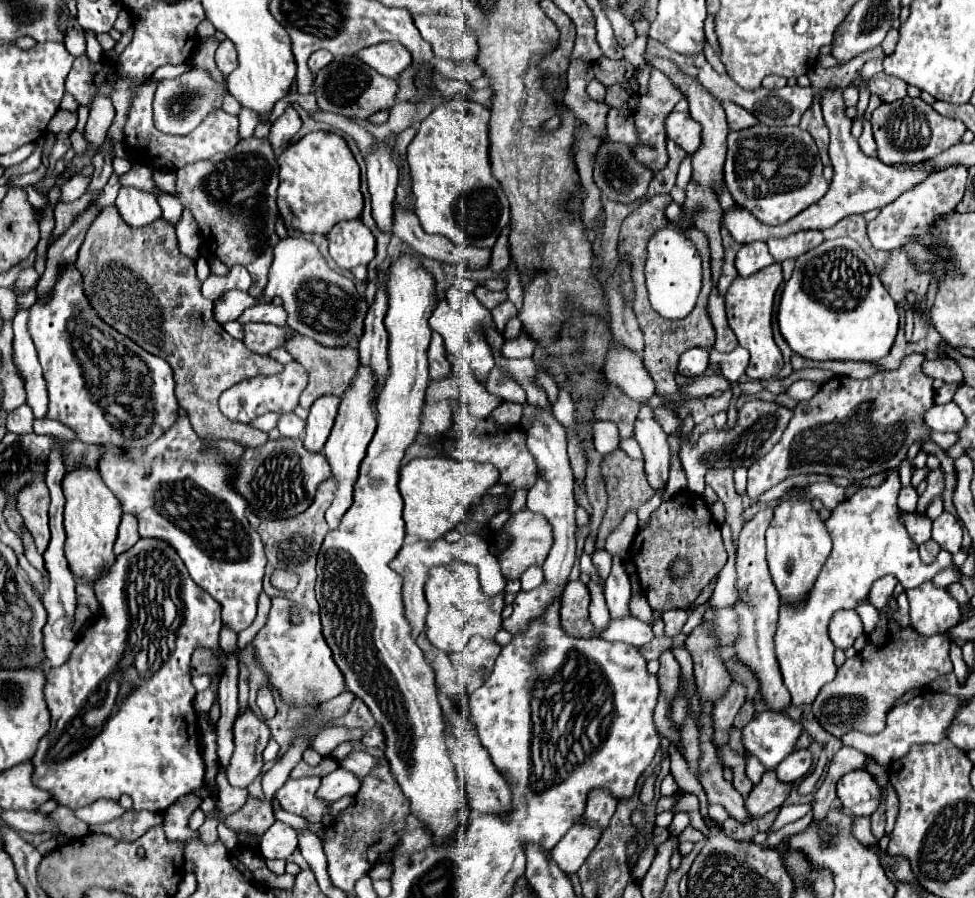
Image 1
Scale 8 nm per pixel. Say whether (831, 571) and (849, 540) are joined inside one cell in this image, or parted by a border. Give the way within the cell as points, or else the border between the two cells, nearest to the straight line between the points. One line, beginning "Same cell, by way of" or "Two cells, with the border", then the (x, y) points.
Same cell, by way of (846, 562)

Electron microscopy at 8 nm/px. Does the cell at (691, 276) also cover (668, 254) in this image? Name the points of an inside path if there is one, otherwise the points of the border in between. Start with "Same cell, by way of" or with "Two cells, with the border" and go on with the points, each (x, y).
Same cell, by way of (680, 265)

